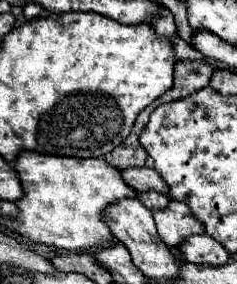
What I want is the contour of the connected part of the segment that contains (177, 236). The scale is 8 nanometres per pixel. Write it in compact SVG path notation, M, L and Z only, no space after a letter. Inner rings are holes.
M171 201L165 211L153 211L153 215L155 215L159 237L169 247L179 247L183 239L197 235L197 233L205 233L203 223L195 219L187 203Z

